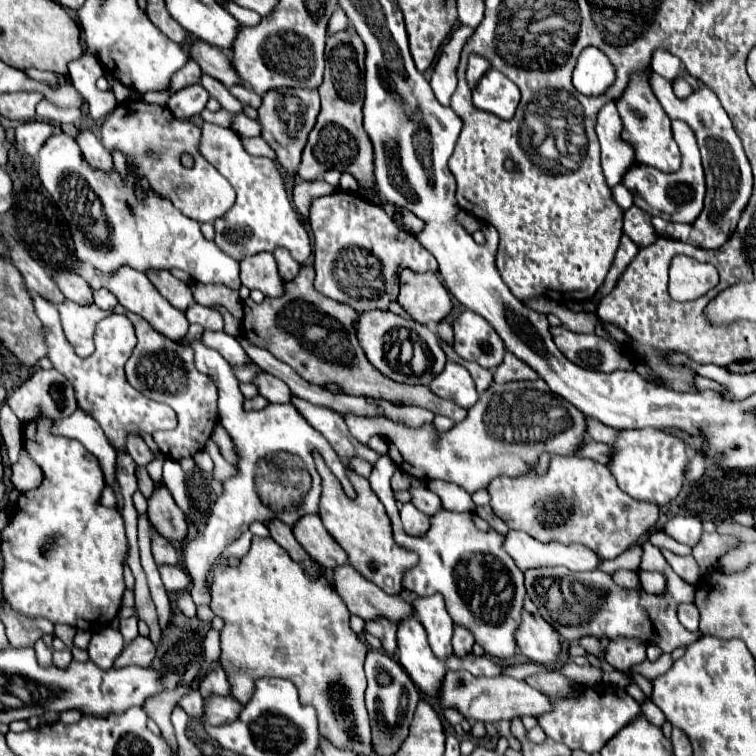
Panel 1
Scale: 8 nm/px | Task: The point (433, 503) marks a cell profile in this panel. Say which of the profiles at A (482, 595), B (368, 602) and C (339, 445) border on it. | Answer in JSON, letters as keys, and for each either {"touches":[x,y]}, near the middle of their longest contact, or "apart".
{"A":{"touches":[436,512]},"B":"apart","C":"apart"}

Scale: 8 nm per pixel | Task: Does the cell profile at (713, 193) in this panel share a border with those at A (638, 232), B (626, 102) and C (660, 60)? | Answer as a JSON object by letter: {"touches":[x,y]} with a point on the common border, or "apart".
{"A":{"touches":[653,227]},"B":{"touches":[657,98]},"C":{"touches":[663,77]}}

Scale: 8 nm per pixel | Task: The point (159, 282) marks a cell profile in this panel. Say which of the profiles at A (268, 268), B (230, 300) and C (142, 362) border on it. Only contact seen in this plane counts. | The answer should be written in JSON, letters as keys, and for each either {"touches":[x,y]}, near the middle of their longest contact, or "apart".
{"A":"apart","B":{"touches":[191,292]},"C":"apart"}

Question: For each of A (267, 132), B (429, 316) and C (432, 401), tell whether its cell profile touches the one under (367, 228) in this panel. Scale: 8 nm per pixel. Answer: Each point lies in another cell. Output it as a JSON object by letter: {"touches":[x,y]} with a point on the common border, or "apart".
{"A":"apart","B":{"touches":[411,270]},"C":{"touches":[329,297]}}

